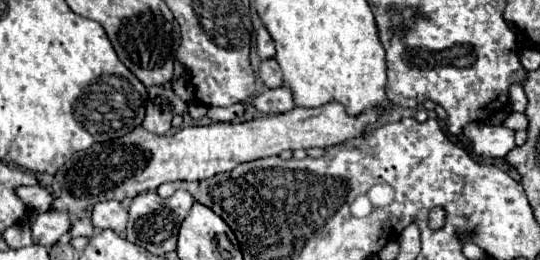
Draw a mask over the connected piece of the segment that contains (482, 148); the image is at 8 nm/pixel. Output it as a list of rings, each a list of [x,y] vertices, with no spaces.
[[[469,123],[463,127],[463,135],[471,141],[473,151],[485,157],[505,157],[507,151],[515,147],[513,131],[499,125],[485,125],[485,123]]]

